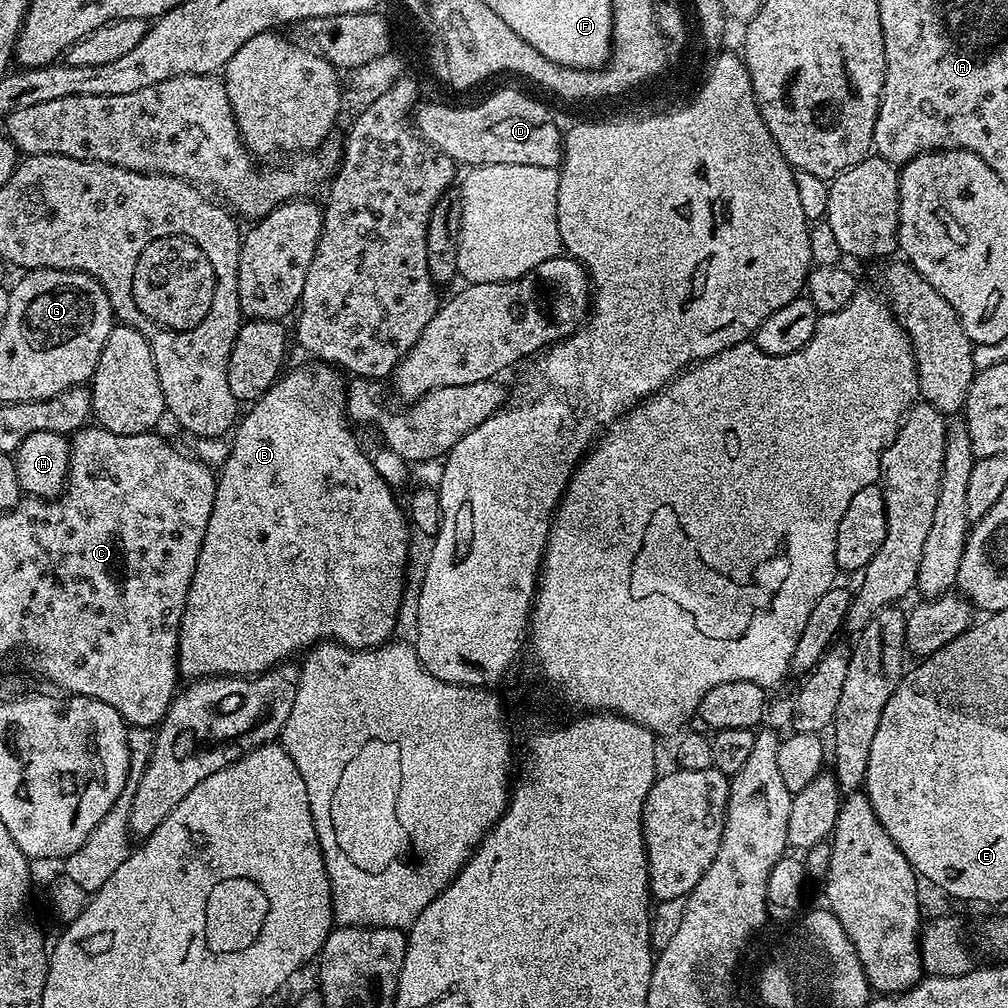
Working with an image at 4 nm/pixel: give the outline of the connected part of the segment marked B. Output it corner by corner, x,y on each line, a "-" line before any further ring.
308,362
301,368
285,371
276,383
251,405
248,413
235,425
230,443
232,449
224,464
219,465
216,477
216,501
206,522
206,538
190,582
186,610
180,623
178,642
178,672
181,677
205,676
258,676
269,668
291,661
307,653
314,644
335,641
348,648
379,648
393,639
396,619
400,616
400,603
404,600
404,571
408,568
408,532
410,520
405,509
396,501
393,485
385,482
372,465
372,456
360,449
351,432
346,411
346,380
333,365

